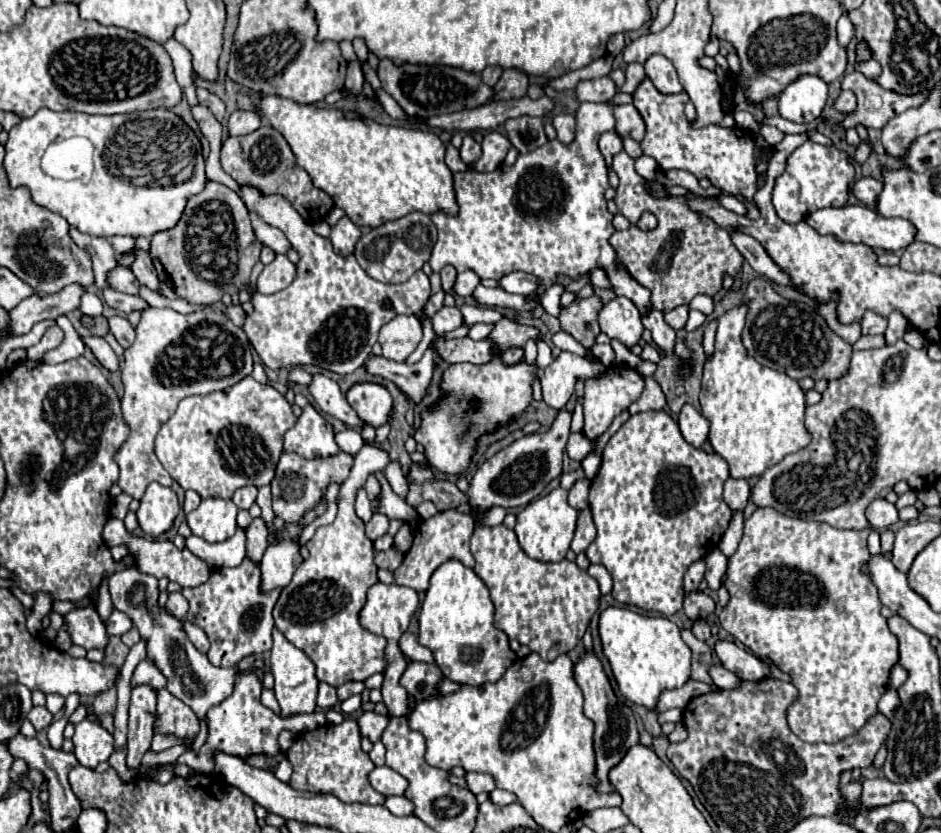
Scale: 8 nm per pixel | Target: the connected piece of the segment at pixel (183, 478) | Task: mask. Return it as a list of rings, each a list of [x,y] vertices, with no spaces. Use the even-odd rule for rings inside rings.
[[[246,376],[224,392],[184,398],[156,436],[156,456],[184,490],[194,490],[202,498],[230,498],[242,486],[270,484],[284,432],[294,424],[296,416],[284,394]]]

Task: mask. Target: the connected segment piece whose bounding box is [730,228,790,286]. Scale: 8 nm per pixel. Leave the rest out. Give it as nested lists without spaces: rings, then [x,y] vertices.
[[[734,228],[730,232],[732,242],[736,244],[736,248],[740,250],[740,254],[748,260],[748,264],[762,276],[774,280],[776,284],[782,286],[790,286],[788,276],[774,264],[774,260],[766,254],[766,250],[762,248],[762,244],[758,240],[754,240],[752,236],[746,236],[744,232],[740,232],[740,228]]]

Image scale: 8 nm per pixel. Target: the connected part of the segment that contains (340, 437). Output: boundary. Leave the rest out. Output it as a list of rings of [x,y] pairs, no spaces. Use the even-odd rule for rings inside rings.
[[[346,428],[344,432],[338,432],[336,442],[344,452],[348,452],[352,456],[356,456],[356,452],[364,446],[364,440],[356,428]]]

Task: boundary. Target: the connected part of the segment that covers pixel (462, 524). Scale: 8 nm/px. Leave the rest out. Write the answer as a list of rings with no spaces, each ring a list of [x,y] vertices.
[[[446,510],[446,512],[438,512],[436,516],[424,520],[422,524],[418,524],[418,528],[414,530],[414,544],[408,550],[408,554],[404,556],[400,568],[394,572],[396,584],[414,588],[418,592],[424,592],[428,588],[428,580],[432,576],[432,572],[444,564],[446,560],[460,560],[464,566],[472,568],[474,566],[474,556],[470,554],[470,536],[474,532],[474,518],[468,514],[460,514],[458,510]]]

